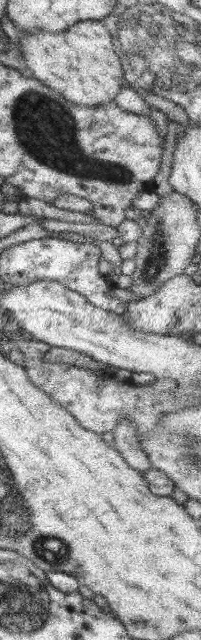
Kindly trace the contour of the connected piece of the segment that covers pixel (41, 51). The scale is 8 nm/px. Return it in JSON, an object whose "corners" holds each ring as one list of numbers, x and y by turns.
{"corners":[[86,20,73,24,63,33,46,30,30,30,20,35,21,52,26,66,50,90,60,92,66,100,82,106,102,106,110,104,118,96,122,87,124,69,114,52,110,31,102,21]]}

